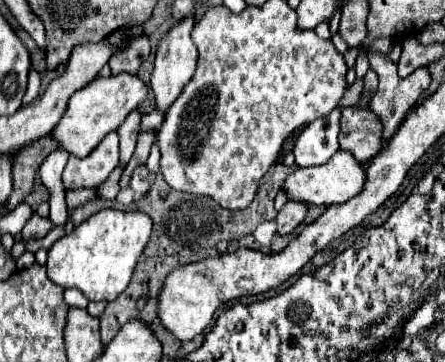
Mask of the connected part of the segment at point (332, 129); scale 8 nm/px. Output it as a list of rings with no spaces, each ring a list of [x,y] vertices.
[[[335,107],[329,115],[315,119],[301,131],[293,147],[295,163],[299,167],[323,165],[331,155],[339,151],[339,143],[337,143],[339,117],[341,117],[341,109]]]

